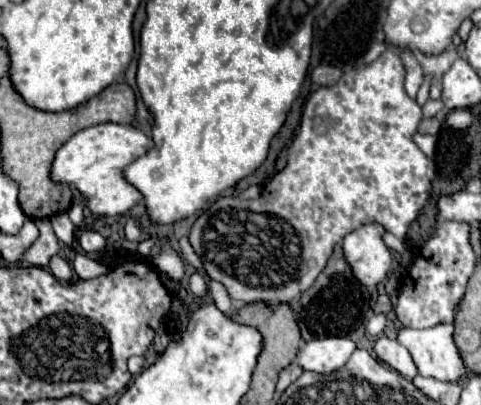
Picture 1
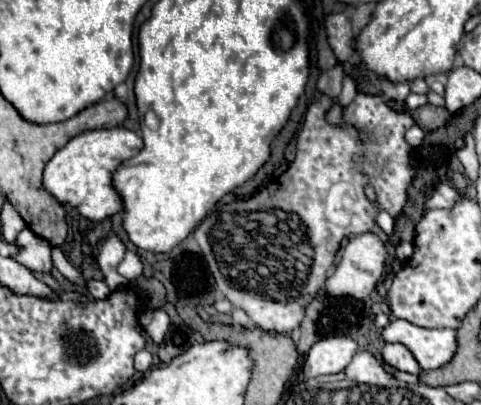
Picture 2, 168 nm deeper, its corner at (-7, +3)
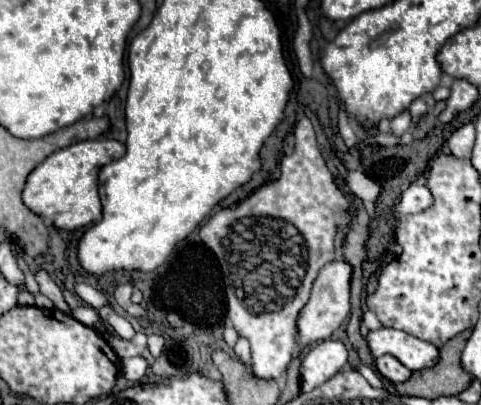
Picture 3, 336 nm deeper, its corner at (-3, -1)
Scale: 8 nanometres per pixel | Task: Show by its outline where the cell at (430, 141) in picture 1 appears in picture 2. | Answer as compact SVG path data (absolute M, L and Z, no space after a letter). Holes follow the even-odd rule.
M412 126L408 132L406 132L406 142L410 144L410 146L420 146L422 142L424 142L424 138L426 138L426 132L420 128L420 126Z

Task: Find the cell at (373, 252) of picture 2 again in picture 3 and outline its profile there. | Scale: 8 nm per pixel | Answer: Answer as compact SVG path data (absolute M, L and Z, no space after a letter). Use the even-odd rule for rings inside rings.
M334 260L320 270L320 274L312 286L310 300L300 310L300 316L296 322L296 328L298 328L296 342L298 342L300 350L304 350L306 346L310 346L314 342L328 340L334 334L334 330L346 320L346 316L350 312L350 278L352 278L352 268L344 260Z

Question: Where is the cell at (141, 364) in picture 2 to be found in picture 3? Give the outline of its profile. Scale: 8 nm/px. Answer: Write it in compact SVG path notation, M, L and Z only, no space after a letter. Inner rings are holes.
M142 356L122 360L122 376L126 380L132 380L132 382L142 380L142 376L146 374L146 368L148 368L148 364L146 364L146 360Z

